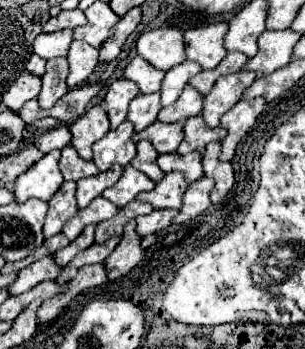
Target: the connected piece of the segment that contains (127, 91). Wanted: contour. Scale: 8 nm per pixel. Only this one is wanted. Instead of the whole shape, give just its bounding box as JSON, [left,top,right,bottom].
[105,79,139,129]

